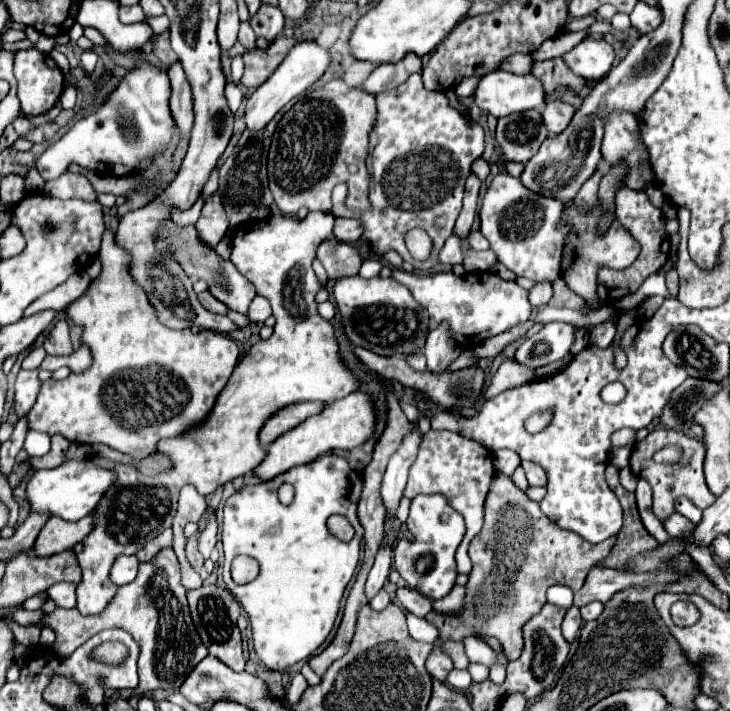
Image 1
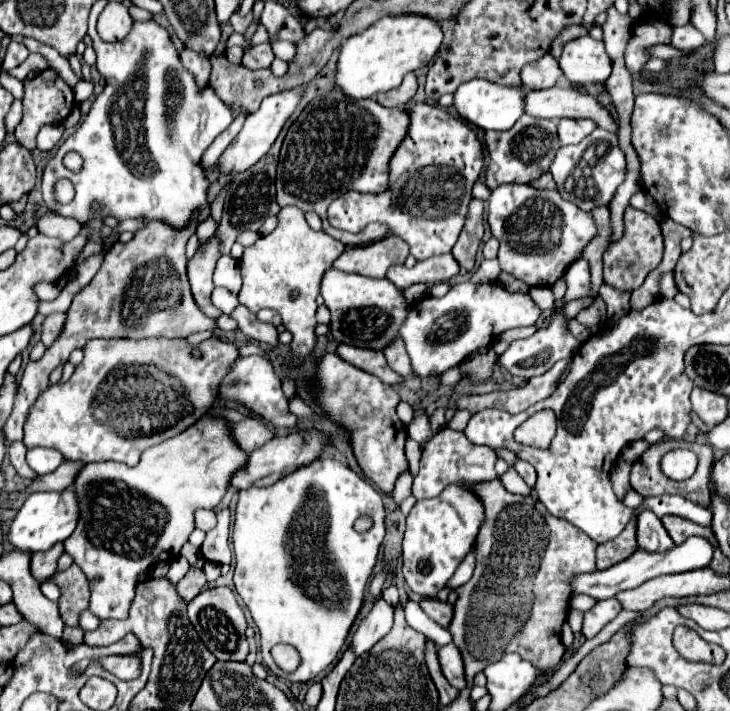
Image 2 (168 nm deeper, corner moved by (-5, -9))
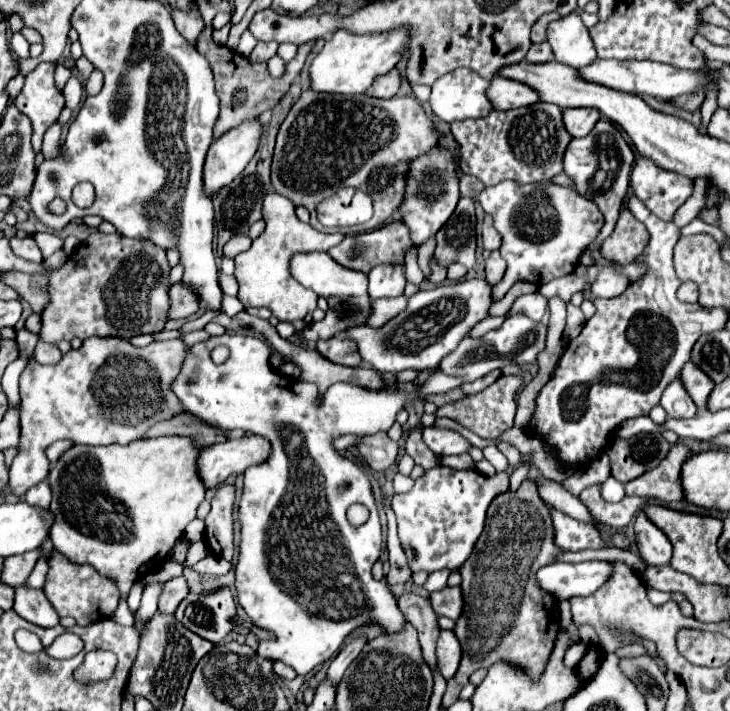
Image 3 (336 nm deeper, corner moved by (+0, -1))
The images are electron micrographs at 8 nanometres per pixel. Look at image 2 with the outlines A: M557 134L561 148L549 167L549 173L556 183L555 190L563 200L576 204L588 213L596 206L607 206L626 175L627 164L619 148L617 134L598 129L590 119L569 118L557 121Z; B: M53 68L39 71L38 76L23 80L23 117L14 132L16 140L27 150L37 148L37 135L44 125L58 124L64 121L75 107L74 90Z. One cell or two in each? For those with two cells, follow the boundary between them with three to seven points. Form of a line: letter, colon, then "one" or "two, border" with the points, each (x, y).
A: two, border (596, 129), (593, 129), (578, 143), (561, 145)
B: one

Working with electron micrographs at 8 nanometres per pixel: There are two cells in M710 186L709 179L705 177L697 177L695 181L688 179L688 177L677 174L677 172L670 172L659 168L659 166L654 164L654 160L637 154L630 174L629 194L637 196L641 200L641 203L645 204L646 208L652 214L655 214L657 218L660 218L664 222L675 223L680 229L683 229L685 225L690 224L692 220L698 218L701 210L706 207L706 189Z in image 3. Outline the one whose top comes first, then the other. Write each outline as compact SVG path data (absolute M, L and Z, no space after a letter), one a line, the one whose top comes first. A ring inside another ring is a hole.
M636 155L636 161L630 174L629 194L637 196L657 218L672 223L675 212L692 196L692 190L694 190L694 180L677 174L677 172L659 168L649 157Z
M697 177L694 181L692 196L675 212L672 223L683 229L685 225L698 218L701 210L706 207L706 189L710 186L709 179Z

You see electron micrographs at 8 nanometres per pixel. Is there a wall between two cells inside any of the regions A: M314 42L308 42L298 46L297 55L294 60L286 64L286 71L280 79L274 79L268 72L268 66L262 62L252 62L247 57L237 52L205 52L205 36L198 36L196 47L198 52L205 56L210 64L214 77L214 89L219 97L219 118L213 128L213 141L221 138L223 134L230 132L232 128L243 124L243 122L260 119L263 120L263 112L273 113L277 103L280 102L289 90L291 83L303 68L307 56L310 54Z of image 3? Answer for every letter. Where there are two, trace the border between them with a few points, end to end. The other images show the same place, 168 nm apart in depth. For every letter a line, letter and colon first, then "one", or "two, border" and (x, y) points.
A: one

